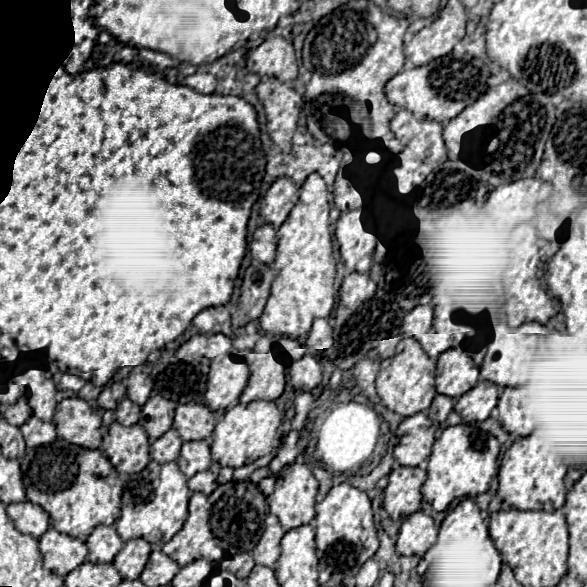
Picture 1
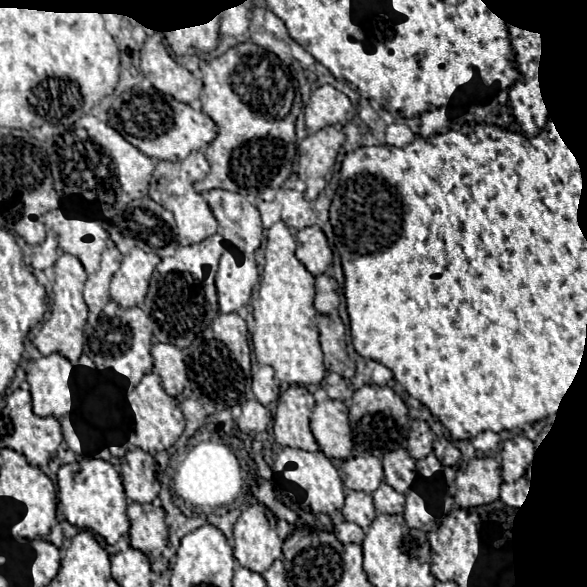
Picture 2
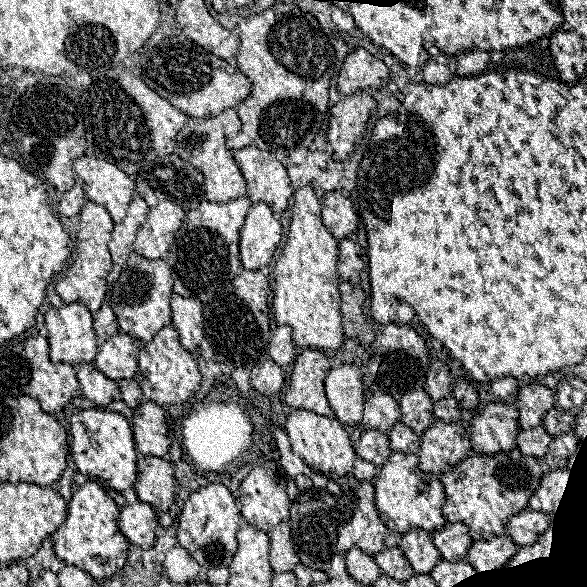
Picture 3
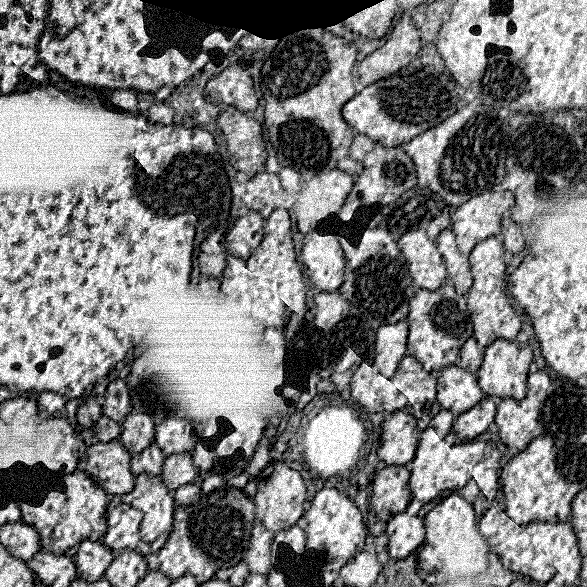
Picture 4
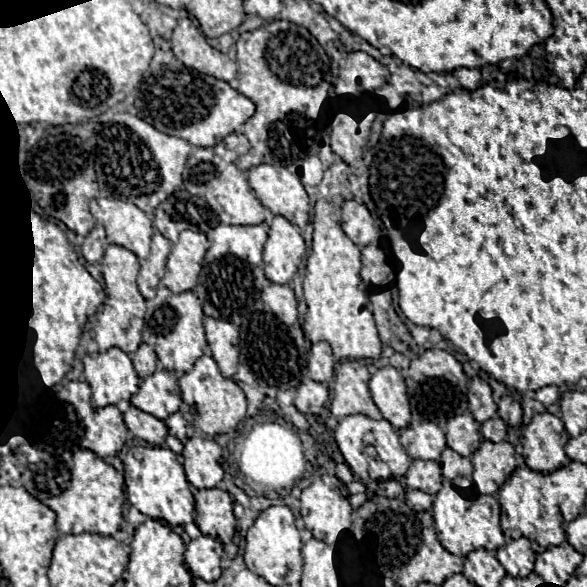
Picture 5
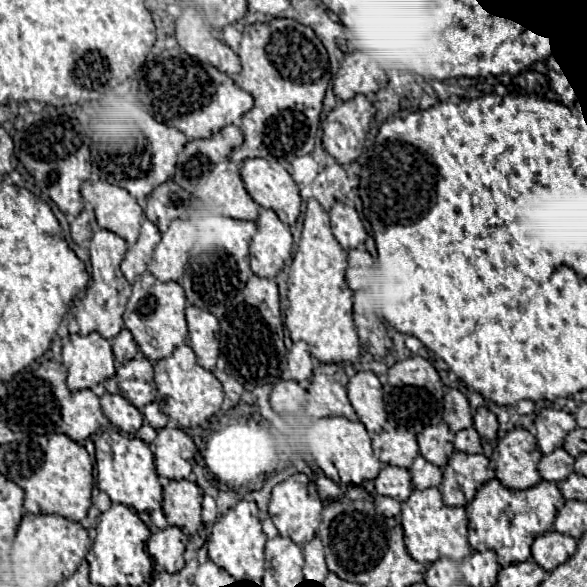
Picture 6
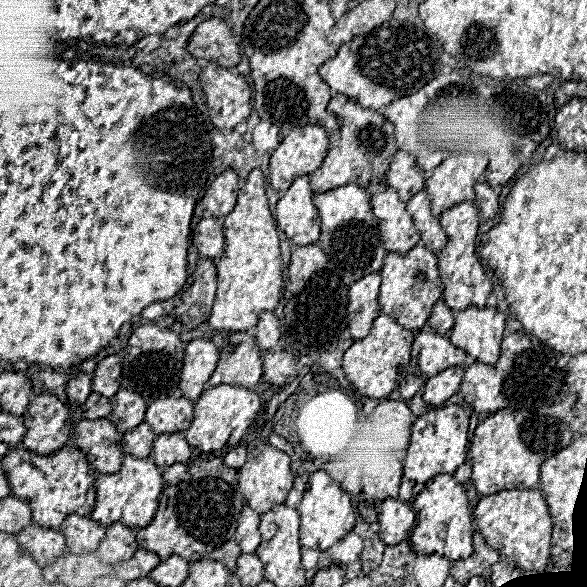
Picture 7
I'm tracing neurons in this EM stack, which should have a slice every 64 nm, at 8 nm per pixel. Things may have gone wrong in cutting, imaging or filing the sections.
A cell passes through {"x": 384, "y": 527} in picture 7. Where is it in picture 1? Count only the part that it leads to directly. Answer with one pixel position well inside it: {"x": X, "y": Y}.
{"x": 417, "y": 535}

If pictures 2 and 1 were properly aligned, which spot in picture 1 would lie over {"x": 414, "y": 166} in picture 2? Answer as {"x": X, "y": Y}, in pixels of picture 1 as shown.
{"x": 188, "y": 112}

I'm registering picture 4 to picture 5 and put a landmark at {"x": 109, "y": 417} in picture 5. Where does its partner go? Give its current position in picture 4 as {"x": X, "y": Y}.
{"x": 511, "y": 410}

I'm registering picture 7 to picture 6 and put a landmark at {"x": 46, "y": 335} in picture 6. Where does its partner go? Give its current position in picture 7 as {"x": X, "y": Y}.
{"x": 519, "y": 307}

